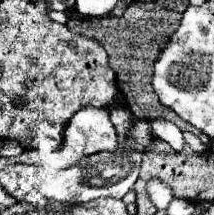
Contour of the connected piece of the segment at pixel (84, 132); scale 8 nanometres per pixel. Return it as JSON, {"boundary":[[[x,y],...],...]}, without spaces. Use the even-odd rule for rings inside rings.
{"boundary":[[[83,107],[65,127],[63,143],[57,151],[57,161],[59,167],[69,167],[85,155],[115,149],[117,135],[111,123],[111,107]]]}

